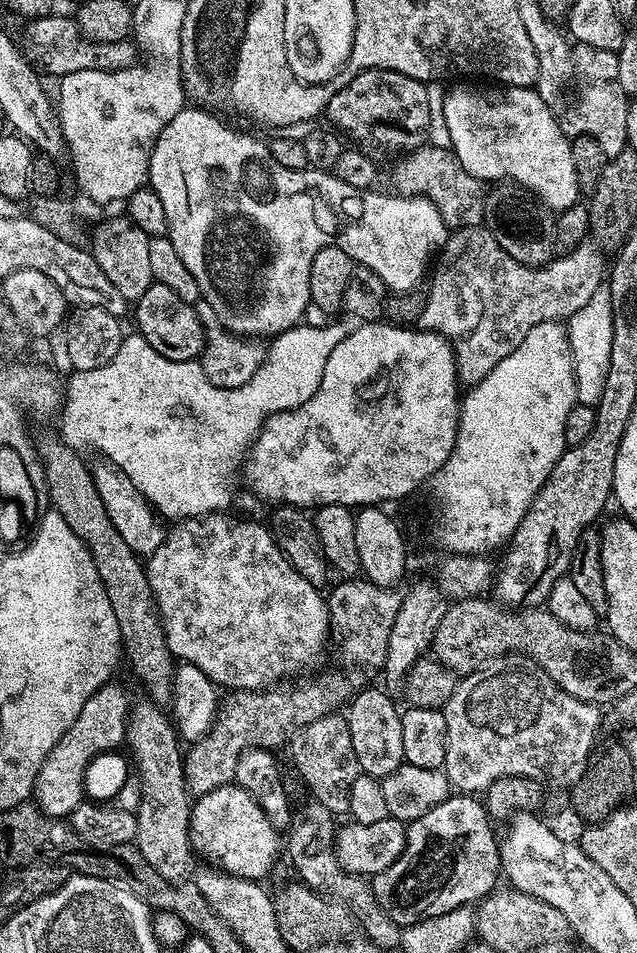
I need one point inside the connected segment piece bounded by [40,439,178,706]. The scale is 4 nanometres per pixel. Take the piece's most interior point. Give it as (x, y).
(69, 483)

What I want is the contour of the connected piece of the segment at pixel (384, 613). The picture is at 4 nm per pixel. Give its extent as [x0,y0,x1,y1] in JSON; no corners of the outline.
[183,578,405,797]

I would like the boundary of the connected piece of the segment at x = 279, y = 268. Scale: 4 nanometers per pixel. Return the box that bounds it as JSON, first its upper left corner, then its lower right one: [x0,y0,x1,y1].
[147,106,450,338]

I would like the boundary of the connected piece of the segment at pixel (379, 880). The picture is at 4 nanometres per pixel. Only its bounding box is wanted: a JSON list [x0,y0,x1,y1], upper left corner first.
[370,794,502,926]

